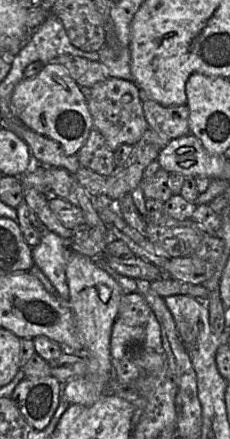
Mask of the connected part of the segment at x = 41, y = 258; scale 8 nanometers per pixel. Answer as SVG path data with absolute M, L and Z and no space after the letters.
M45 226L42 229L40 243L32 247L34 265L48 278L56 290L56 295L68 303L66 266L72 252L67 240L49 231Z

